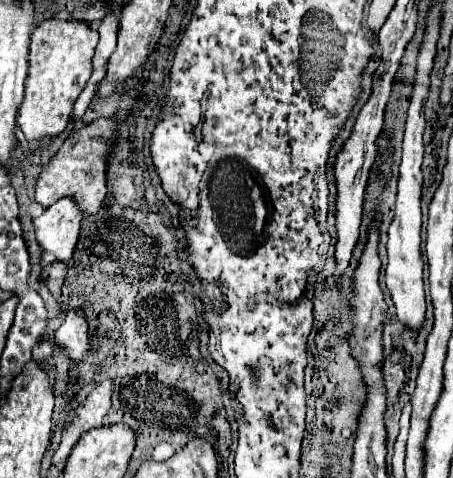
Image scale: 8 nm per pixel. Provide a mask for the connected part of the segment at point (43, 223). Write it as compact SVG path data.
M60 198L42 216L34 218L34 230L42 250L52 252L60 262L68 262L80 240L84 212L74 198Z

